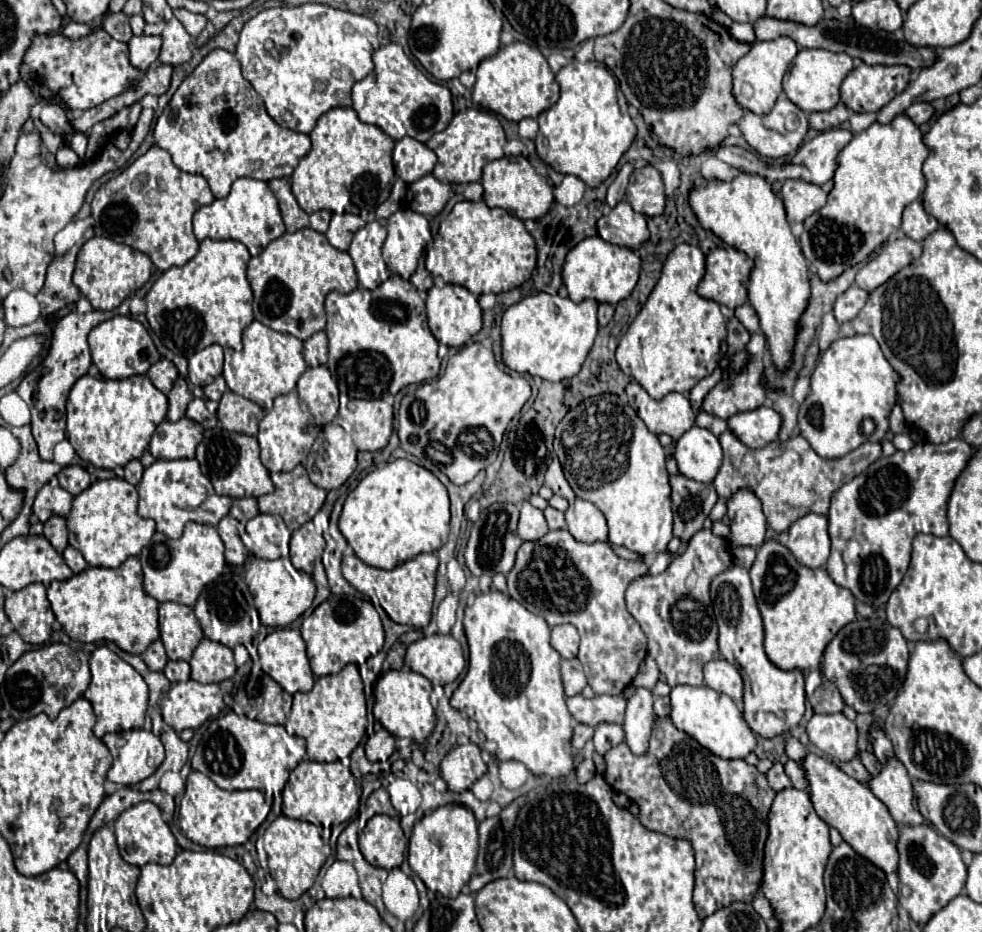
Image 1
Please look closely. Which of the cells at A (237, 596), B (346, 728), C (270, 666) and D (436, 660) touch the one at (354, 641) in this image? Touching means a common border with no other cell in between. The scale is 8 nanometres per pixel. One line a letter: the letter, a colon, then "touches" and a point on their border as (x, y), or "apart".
A: apart
B: touches (339, 671)
C: touches (306, 653)
D: apart

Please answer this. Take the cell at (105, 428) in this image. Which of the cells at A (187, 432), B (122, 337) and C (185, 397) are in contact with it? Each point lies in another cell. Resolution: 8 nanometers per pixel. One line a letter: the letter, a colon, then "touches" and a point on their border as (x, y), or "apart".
A: touches (154, 432)
B: touches (122, 378)
C: touches (167, 406)

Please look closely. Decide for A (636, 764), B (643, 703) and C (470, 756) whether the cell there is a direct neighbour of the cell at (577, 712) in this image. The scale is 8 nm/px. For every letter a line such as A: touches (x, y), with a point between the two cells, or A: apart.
A: apart
B: touches (624, 712)
C: apart

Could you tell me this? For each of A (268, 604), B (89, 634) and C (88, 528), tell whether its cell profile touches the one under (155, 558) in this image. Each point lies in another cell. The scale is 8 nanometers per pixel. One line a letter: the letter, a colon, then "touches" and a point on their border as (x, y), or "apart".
A: apart
B: touches (142, 582)
C: touches (147, 543)

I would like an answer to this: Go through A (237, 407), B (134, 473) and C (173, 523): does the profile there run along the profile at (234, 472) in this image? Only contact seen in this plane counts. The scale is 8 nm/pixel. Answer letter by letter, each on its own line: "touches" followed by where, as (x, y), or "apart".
A: touches (236, 432)
B: apart
C: touches (209, 481)

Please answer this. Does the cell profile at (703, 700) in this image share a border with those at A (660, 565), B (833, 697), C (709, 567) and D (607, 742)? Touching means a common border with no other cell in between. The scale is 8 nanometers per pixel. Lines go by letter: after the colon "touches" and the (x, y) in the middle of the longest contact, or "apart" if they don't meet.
A: apart
B: apart
C: touches (687, 684)
D: apart

